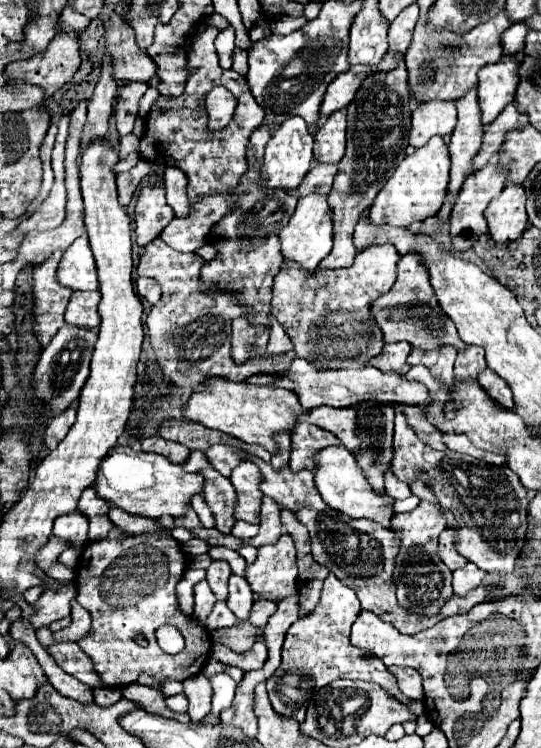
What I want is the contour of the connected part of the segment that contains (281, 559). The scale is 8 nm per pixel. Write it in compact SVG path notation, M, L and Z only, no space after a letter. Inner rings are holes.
M281 535L275 545L259 547L257 561L245 569L245 577L255 593L279 602L297 591L296 548L291 535Z

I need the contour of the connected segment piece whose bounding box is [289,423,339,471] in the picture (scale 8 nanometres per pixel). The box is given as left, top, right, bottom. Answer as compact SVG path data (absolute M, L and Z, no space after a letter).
M297 423L291 435L291 467L299 471L299 467L311 465L311 455L327 445L339 445L339 439L321 427L311 423Z

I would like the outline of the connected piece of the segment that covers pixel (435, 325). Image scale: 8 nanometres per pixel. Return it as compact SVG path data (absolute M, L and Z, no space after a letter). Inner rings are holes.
M405 255L399 261L399 273L395 285L379 295L371 305L371 315L377 321L379 329L383 331L383 341L407 341L417 347L435 347L435 343L447 343L455 345L457 349L463 349L465 343L459 339L455 325L439 311L439 303L433 303L433 291L431 283L427 279L427 269L423 263L419 263L417 255Z

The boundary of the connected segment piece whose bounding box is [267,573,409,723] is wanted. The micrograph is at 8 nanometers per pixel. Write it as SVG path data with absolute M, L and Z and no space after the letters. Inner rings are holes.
M333 573L327 575L327 579L323 581L321 599L317 607L309 615L303 615L303 619L299 619L293 627L289 627L281 651L283 655L281 667L275 671L271 679L267 679L267 691L273 709L279 715L295 719L297 723L305 719L305 709L311 695L335 679L373 681L381 685L385 691L389 691L389 695L393 695L401 703L409 701L405 695L401 695L395 677L387 671L381 659L365 661L363 651L349 643L349 631L361 613L361 605L355 591L339 581L341 579L335 579ZM291 673L301 673L301 675L291 675Z

